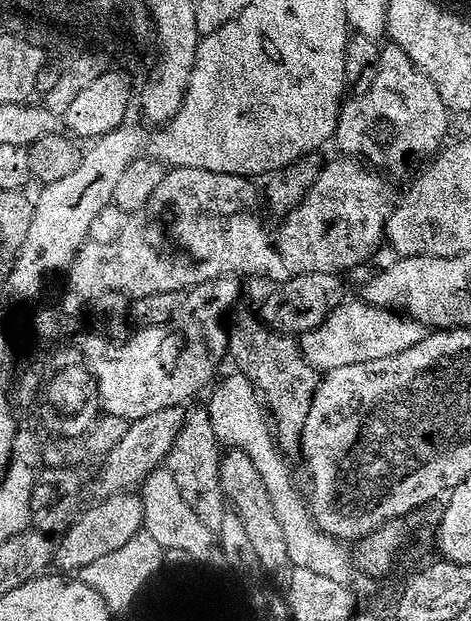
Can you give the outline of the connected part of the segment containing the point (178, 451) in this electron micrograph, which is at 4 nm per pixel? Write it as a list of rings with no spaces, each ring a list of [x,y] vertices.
[[[203,408],[189,410],[184,415],[182,430],[175,436],[174,444],[163,461],[164,469],[175,476],[175,488],[183,492],[183,500],[187,500],[199,517],[206,520],[221,520],[227,514],[227,499],[221,487],[222,453],[223,446],[216,436],[210,411]]]

